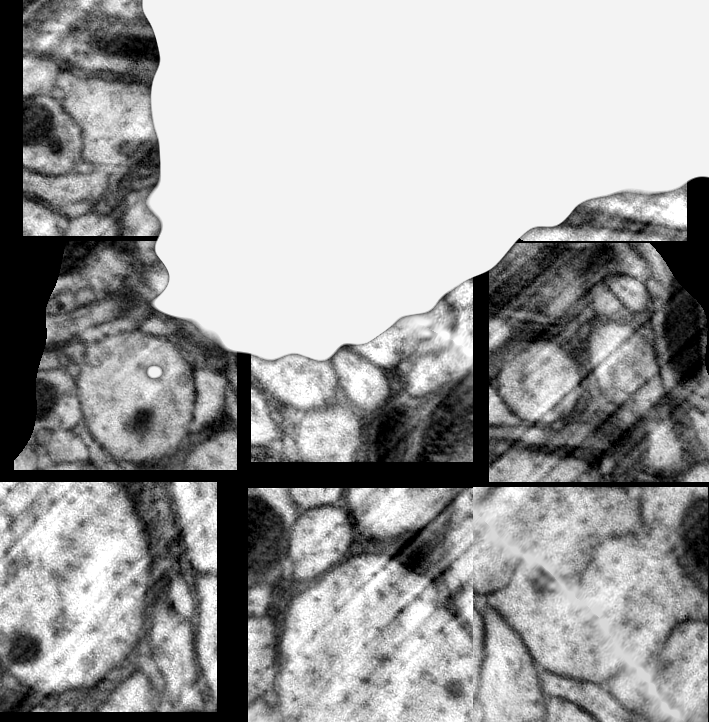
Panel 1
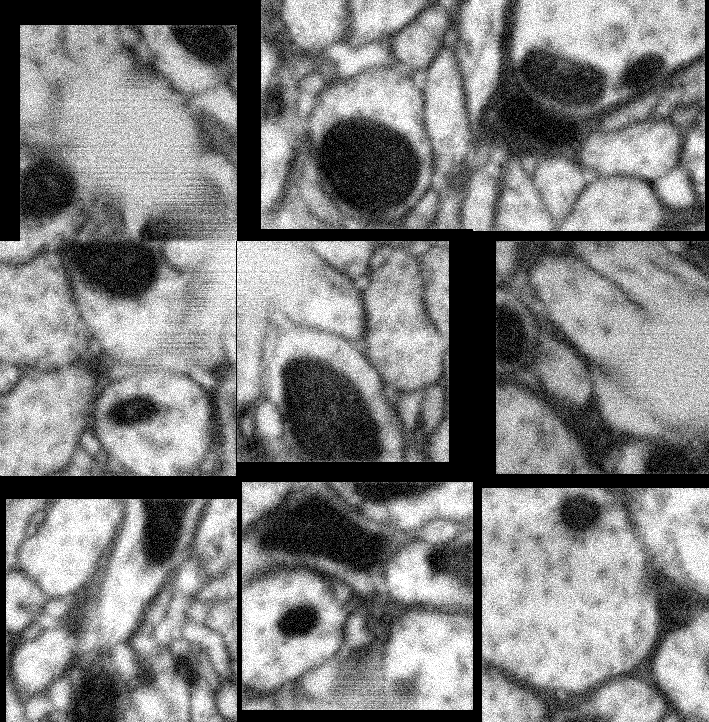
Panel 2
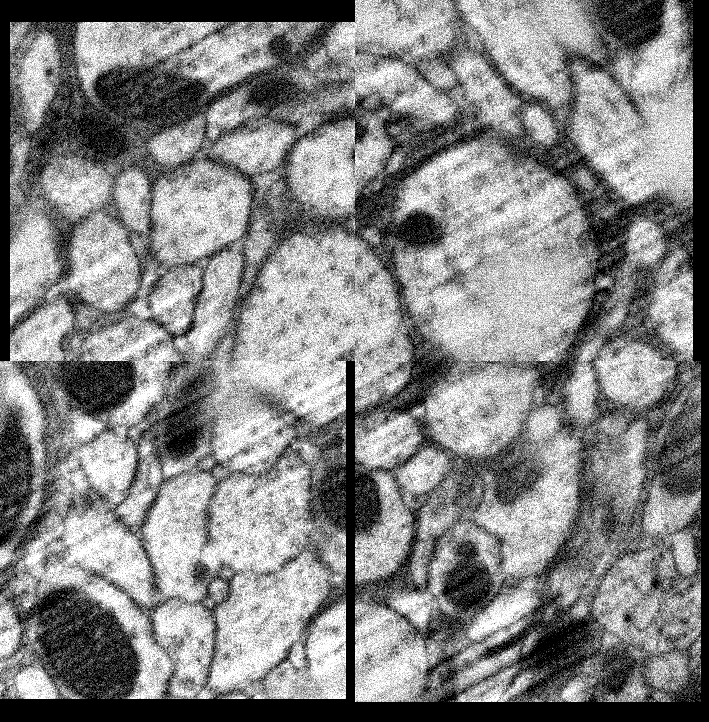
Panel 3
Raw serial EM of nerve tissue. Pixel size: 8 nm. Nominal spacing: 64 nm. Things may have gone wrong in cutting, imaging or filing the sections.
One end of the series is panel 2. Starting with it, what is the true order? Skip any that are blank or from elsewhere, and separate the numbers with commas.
2, 1, 3

